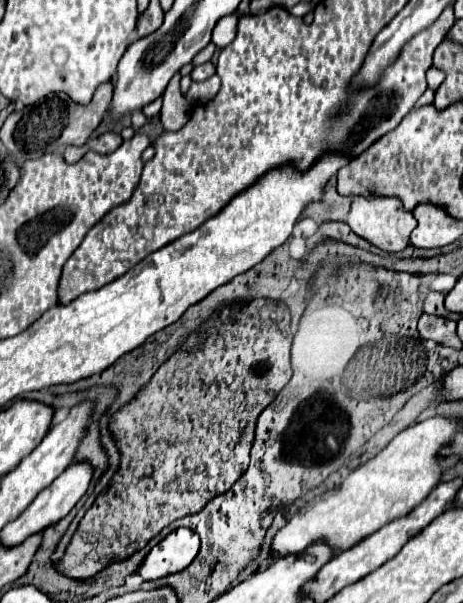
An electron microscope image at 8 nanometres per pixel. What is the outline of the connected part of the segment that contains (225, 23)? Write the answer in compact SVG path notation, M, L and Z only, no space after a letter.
M223 16L213 28L211 42L217 48L225 48L227 44L231 44L233 38L235 38L235 32L237 32L237 22L239 22L237 16Z

